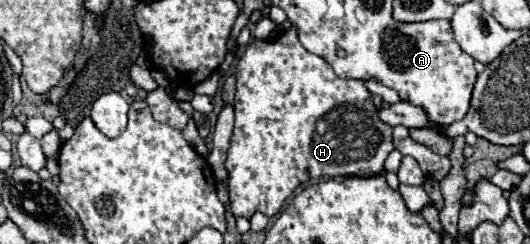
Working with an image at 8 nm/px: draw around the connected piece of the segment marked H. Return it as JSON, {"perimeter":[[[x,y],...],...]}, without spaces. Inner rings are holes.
{"perimeter":[[[290,28],[286,32],[282,32],[276,40],[254,40],[252,44],[248,44],[246,52],[242,54],[238,68],[236,68],[236,100],[234,100],[234,112],[236,112],[236,124],[234,124],[234,136],[232,136],[232,144],[228,150],[228,158],[226,158],[226,170],[230,174],[228,178],[228,194],[230,194],[230,208],[234,216],[244,216],[244,218],[252,218],[254,212],[262,212],[268,218],[272,218],[274,214],[280,212],[282,204],[286,202],[286,198],[304,182],[308,180],[316,180],[322,176],[374,176],[380,174],[384,170],[384,160],[386,156],[394,150],[392,144],[392,128],[384,122],[378,120],[376,114],[376,106],[372,102],[372,94],[366,90],[362,80],[342,80],[334,74],[332,66],[316,56],[310,54],[308,50],[304,50],[304,46],[300,44],[296,30]]]}

